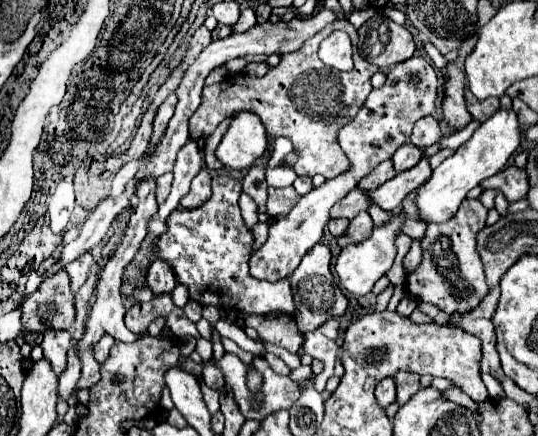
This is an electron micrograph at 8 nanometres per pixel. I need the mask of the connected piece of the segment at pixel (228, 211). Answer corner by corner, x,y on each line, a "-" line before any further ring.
217,175
211,181
211,197
195,209
175,209
167,217
167,231
157,239
155,259
169,261
179,285
185,285
189,299
201,305
217,303
221,309
237,309
247,315
261,313
295,313
289,279
277,283
261,281
249,275
249,253
253,251
253,233
245,227
237,199
241,195
241,183

